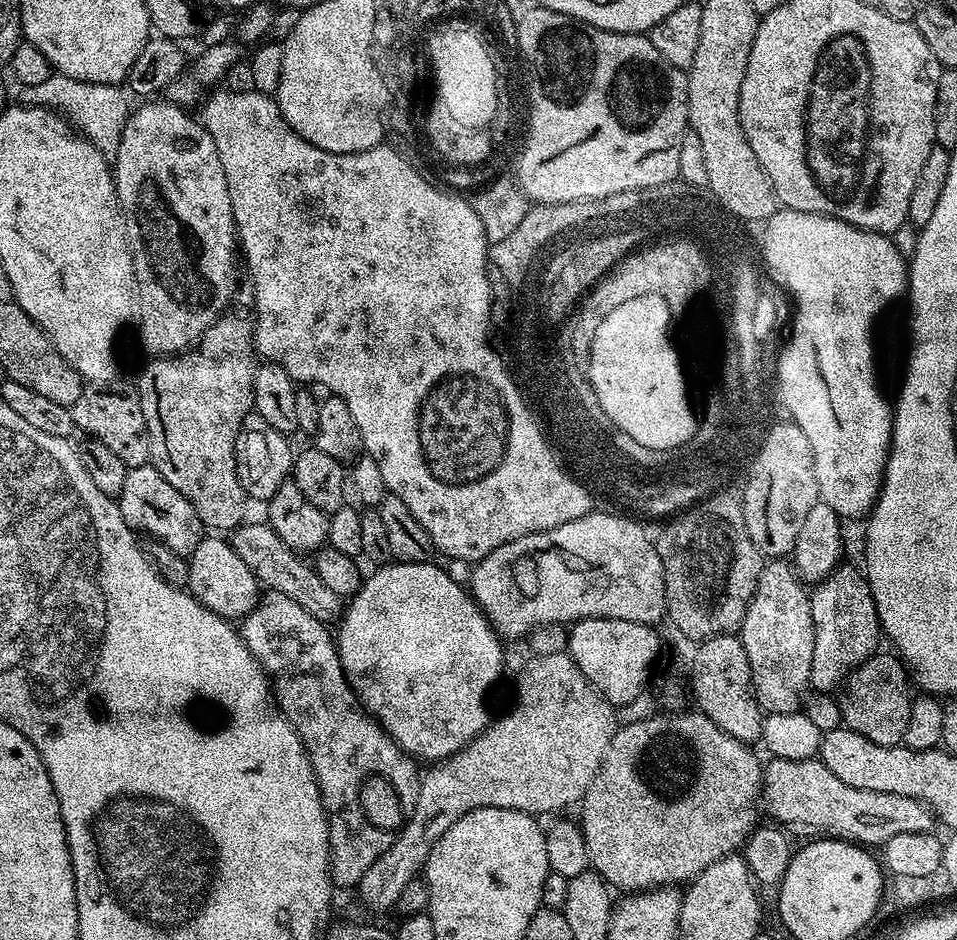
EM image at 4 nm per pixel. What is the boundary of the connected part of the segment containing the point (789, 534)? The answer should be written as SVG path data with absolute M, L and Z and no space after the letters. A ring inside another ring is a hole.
M776 422L757 460L745 504L749 531L765 558L784 558L795 549L798 530L819 500L820 487L806 434L797 424Z

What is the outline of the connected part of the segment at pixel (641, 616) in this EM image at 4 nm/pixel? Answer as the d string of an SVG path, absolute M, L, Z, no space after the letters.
M593 510L582 518L574 518L574 522L566 522L557 528L551 528L545 532L535 532L529 536L518 538L514 542L506 542L506 546L498 546L486 558L482 558L475 565L472 572L472 588L470 584L470 594L476 600L476 607L481 608L486 617L492 624L492 629L497 636L505 641L516 640L527 637L532 629L543 624L562 624L571 626L578 620L586 618L618 618L626 622L638 622L639 624L659 625L659 620L665 619L668 607L666 606L666 590L664 589L664 571L662 570L662 558L658 558L655 539L649 534L645 525L639 519L631 520L628 516L615 516L612 510Z

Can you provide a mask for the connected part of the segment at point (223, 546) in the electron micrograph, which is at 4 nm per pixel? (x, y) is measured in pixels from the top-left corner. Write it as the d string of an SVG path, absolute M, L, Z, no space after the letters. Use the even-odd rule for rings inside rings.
M216 534L205 535L204 539L198 542L192 555L187 557L186 588L196 597L198 603L205 604L206 607L217 612L226 620L240 622L246 615L245 610L251 610L259 604L262 585L250 570L250 566L246 566L246 562L242 562L241 557L232 560L234 553L236 552L227 539Z

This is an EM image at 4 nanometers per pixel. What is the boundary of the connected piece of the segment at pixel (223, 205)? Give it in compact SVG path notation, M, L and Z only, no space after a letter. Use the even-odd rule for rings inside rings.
M156 98L144 102L140 109L133 111L125 122L121 141L114 155L114 179L120 209L124 211L124 222L128 225L128 243L135 255L132 261L136 267L136 286L138 289L138 316L140 312L140 344L149 353L149 357L175 356L193 345L203 336L209 326L220 319L224 308L232 300L232 291L236 288L236 260L238 264L238 237L236 223L230 202L230 190L226 182L226 174L222 170L222 162L218 158L218 146L214 146L214 138L206 131L203 123L192 116L187 116L185 109L173 104L167 98Z

